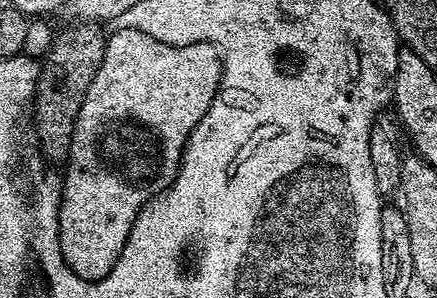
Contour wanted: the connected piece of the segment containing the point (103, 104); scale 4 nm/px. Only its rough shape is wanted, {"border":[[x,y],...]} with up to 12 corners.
{"border":[[117,28],[60,190],[100,281],[174,183],[224,74],[208,41]]}

